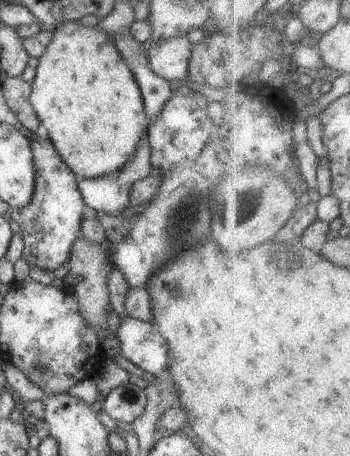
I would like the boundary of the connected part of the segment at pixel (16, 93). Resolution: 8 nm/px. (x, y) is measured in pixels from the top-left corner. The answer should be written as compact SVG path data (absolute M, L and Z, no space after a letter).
M9 76L1 84L1 88L8 106L19 122L34 133L40 126L40 119L30 100L31 82L24 82L20 77Z

